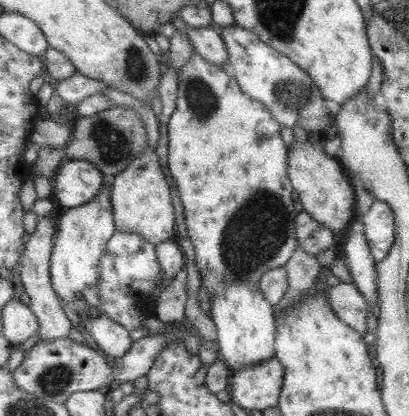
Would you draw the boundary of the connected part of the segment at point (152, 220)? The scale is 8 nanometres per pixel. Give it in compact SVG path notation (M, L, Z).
M149 146L124 172L112 178L114 219L117 232L130 232L146 237L150 243L158 245L163 241L176 239L176 213L172 205L172 193L168 179L162 173L156 150Z

